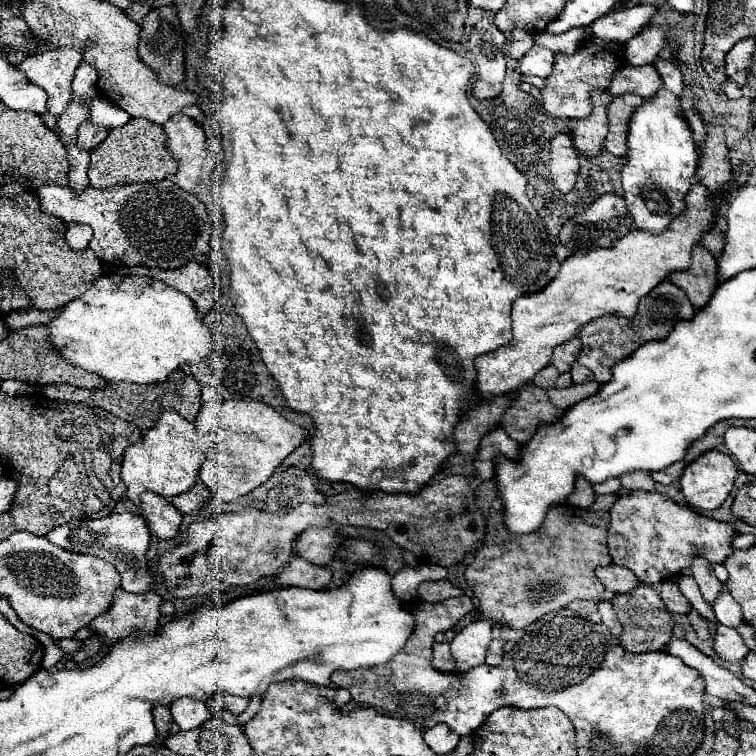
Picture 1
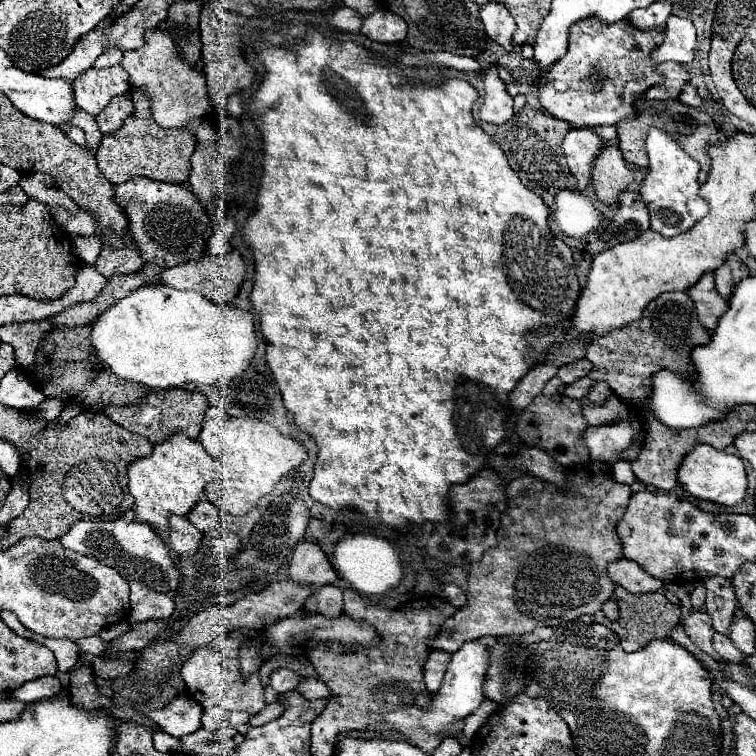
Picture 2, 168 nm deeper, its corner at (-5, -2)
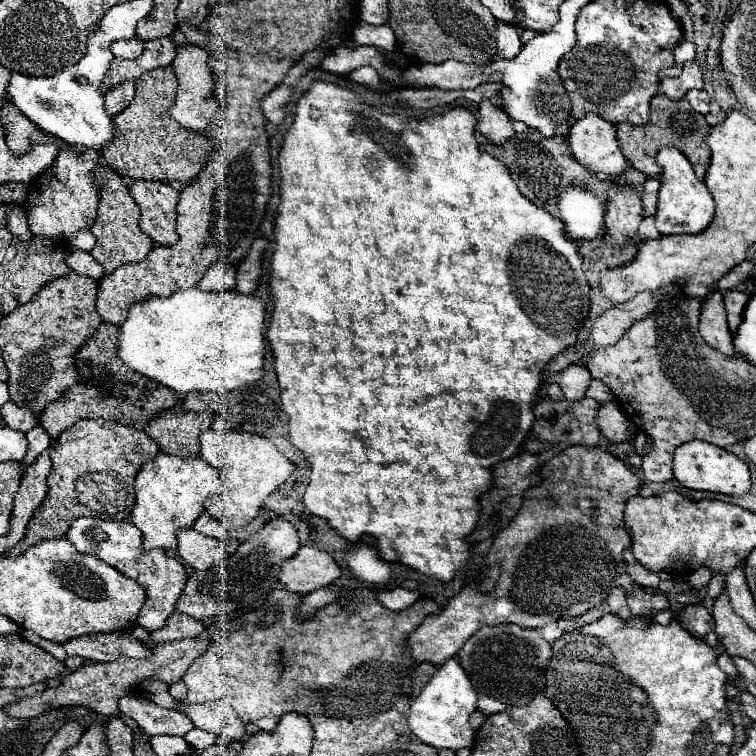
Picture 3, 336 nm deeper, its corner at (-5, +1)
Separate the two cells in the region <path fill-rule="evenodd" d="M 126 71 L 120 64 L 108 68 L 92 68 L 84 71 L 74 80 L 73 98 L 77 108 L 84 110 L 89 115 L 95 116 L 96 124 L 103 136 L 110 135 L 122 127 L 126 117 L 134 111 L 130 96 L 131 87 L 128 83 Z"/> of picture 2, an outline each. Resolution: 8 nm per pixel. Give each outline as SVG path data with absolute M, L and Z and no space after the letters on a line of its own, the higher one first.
M120 64L108 68L92 66L74 80L73 98L77 108L89 115L98 115L114 97L130 93L128 78Z
M130 93L118 95L110 100L98 115L95 115L96 124L103 136L110 135L122 127L126 117L134 111Z

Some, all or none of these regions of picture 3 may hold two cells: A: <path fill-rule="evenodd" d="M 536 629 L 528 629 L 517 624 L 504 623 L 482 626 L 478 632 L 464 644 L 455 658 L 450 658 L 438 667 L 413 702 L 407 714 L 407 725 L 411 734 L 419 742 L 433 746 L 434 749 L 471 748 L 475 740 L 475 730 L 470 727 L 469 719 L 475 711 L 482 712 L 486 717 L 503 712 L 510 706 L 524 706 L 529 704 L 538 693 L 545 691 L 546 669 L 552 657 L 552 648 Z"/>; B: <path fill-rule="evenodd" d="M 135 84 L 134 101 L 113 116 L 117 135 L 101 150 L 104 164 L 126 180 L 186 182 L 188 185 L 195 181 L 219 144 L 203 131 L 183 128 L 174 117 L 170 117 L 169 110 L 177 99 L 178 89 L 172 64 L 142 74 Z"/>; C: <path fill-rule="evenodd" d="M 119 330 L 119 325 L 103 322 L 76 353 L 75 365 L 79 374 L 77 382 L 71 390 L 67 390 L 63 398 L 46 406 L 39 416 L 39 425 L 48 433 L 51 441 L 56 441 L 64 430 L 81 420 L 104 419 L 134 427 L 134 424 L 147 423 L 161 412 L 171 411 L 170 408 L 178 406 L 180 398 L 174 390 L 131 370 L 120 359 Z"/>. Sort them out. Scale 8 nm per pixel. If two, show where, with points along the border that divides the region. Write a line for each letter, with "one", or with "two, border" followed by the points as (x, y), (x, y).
A: two, border (456, 657), (455, 659), (465, 671), (470, 685), (477, 694), (476, 710)
B: one
C: one

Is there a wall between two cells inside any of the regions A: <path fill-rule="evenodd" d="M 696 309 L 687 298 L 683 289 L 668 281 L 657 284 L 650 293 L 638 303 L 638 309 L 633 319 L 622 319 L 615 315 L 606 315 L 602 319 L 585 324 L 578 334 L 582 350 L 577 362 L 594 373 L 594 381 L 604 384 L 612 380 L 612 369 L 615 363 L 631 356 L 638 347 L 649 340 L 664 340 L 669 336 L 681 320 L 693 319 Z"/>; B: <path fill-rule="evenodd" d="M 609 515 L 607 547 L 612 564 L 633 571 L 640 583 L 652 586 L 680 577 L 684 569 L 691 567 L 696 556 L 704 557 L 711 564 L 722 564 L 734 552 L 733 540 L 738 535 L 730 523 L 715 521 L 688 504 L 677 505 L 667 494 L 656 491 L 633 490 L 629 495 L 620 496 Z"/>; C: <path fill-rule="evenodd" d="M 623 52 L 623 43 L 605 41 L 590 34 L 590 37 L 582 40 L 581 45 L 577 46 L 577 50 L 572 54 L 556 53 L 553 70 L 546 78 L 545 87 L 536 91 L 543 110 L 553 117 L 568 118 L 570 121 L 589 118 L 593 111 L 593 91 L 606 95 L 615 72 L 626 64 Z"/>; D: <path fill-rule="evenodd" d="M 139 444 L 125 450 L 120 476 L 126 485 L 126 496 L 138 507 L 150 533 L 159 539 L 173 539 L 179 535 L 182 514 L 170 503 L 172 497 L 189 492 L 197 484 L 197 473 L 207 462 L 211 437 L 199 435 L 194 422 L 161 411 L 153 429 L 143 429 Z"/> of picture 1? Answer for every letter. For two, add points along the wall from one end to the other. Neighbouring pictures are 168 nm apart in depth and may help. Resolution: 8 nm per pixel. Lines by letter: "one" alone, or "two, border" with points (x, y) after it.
A: one
B: one
C: one
D: two, border (169, 500), (151, 490), (146, 490), (139, 497), (139, 508)

